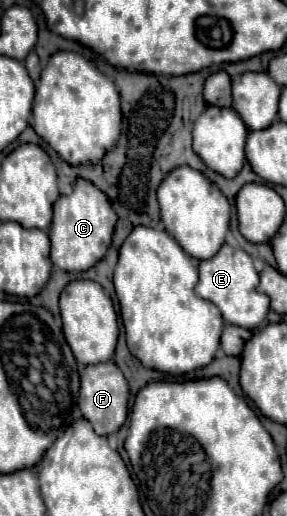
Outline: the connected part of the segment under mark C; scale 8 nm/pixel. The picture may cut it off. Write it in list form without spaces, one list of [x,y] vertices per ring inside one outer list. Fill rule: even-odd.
[[[76,181],[72,195],[62,195],[54,203],[54,219],[48,229],[52,243],[52,263],[68,273],[88,271],[108,251],[116,225],[116,213],[110,201],[90,181]]]

